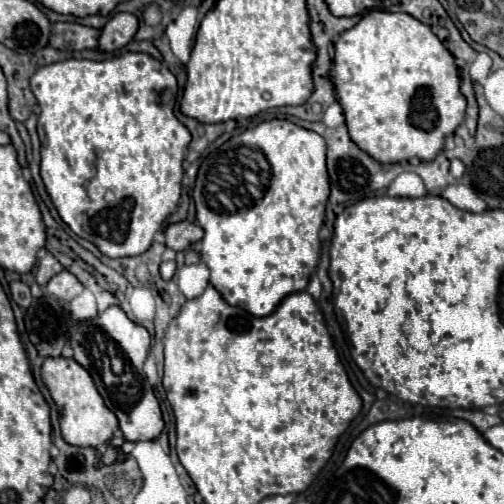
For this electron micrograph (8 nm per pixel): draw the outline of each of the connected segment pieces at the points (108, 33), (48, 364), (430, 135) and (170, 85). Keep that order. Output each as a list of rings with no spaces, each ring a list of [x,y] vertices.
[[[116,13],[102,29],[100,49],[108,53],[118,51],[132,41],[136,31],[138,31],[138,19],[132,13]]]
[[[48,357],[42,365],[42,381],[50,391],[50,397],[54,399],[62,419],[62,439],[76,447],[98,447],[112,439],[114,431],[118,429],[118,417],[104,405],[102,395],[96,391],[96,385],[92,377],[88,377],[86,369],[80,369],[76,361],[66,357]]]
[[[370,11],[358,25],[344,31],[336,43],[332,83],[346,115],[352,141],[380,163],[398,163],[418,157],[432,161],[444,147],[444,139],[464,121],[466,97],[460,93],[460,71],[454,55],[432,33],[432,29],[408,13]]]
[[[122,53],[104,61],[92,61],[92,59],[66,59],[66,61],[58,61],[52,65],[44,65],[40,67],[32,79],[30,79],[30,87],[32,93],[38,101],[40,107],[40,115],[38,115],[38,129],[40,129],[40,139],[42,139],[42,163],[40,163],[40,175],[44,179],[44,185],[60,213],[60,217],[64,219],[64,223],[78,235],[84,237],[88,241],[92,241],[104,255],[108,257],[132,257],[132,255],[140,255],[144,253],[152,239],[154,233],[164,225],[166,217],[176,211],[178,207],[178,199],[182,193],[182,177],[184,177],[184,169],[182,169],[182,161],[184,161],[184,153],[188,149],[188,143],[192,141],[190,131],[186,129],[186,125],[182,125],[176,115],[174,115],[174,107],[170,103],[164,101],[176,101],[178,97],[178,81],[176,77],[170,73],[170,69],[160,63],[158,59],[150,57],[148,53]]]

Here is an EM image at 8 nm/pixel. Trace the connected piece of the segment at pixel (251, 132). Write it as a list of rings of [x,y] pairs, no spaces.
[[[286,119],[262,121],[260,125],[246,129],[244,133],[232,137],[230,141],[226,141],[220,149],[210,153],[202,161],[198,177],[196,177],[196,185],[194,185],[194,191],[192,191],[192,199],[196,203],[196,219],[198,219],[200,227],[204,229],[200,255],[210,269],[210,283],[220,291],[220,295],[224,297],[224,301],[228,301],[228,305],[246,309],[248,313],[252,313],[256,317],[266,317],[268,313],[272,313],[276,309],[276,305],[280,305],[280,301],[284,297],[288,297],[290,293],[306,289],[310,275],[316,271],[318,257],[320,257],[320,237],[318,237],[318,233],[320,233],[320,227],[322,227],[322,221],[324,221],[324,209],[326,209],[328,195],[330,195],[330,183],[328,183],[328,171],[326,171],[326,143],[324,143],[324,139],[318,133],[302,129],[296,123],[286,121]]]

